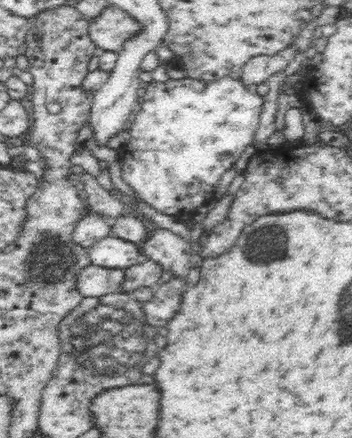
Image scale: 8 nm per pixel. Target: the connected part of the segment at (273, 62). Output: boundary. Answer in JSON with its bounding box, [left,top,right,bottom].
[240,45,296,88]

